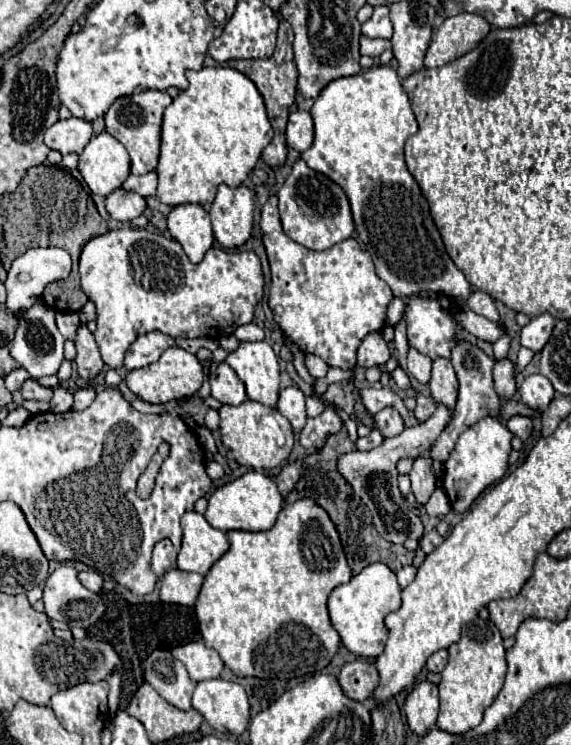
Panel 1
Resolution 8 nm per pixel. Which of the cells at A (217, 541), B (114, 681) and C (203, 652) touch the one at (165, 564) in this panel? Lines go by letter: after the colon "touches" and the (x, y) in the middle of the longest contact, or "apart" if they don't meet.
A: touches (176, 557)
B: apart
C: apart

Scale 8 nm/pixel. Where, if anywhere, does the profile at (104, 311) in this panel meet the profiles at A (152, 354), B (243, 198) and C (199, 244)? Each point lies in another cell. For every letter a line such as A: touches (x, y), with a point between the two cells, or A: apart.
A: touches (141, 335)
B: touches (231, 249)
C: touches (186, 254)

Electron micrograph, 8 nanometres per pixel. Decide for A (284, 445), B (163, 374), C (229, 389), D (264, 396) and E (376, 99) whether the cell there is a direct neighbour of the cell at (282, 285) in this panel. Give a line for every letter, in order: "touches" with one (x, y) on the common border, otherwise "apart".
A: apart
B: apart
C: apart
D: apart
E: touches (374, 265)

